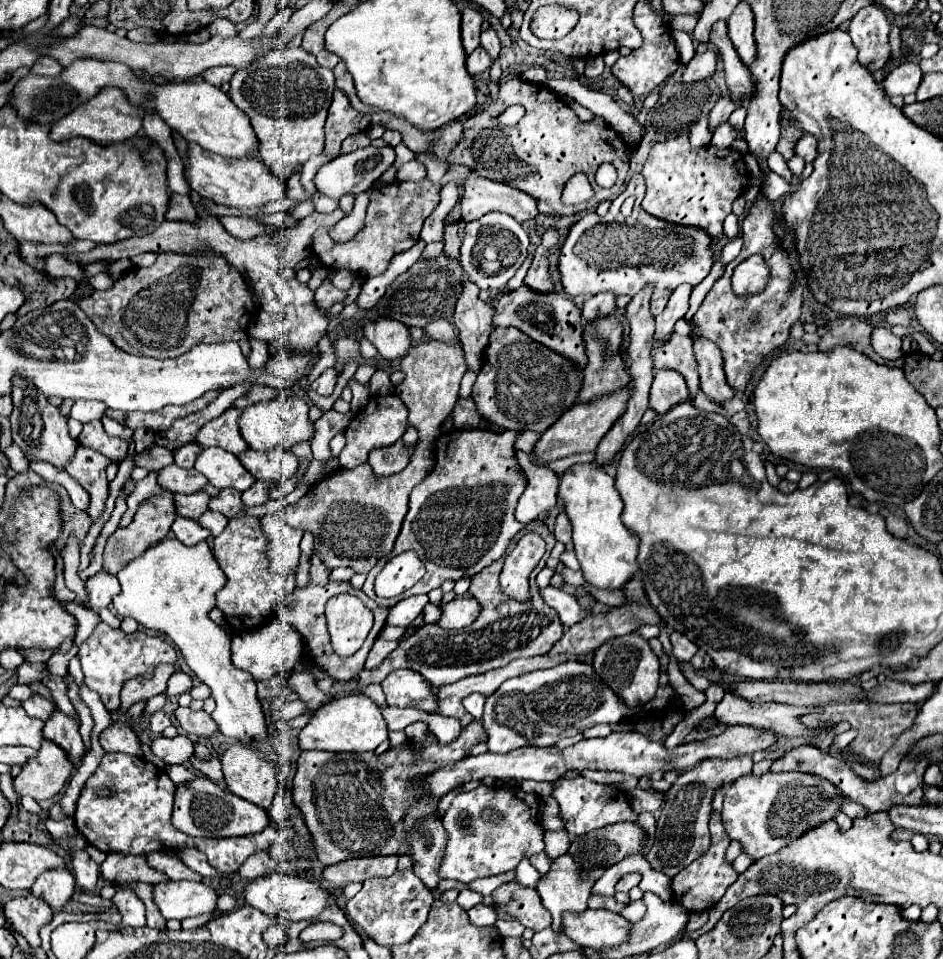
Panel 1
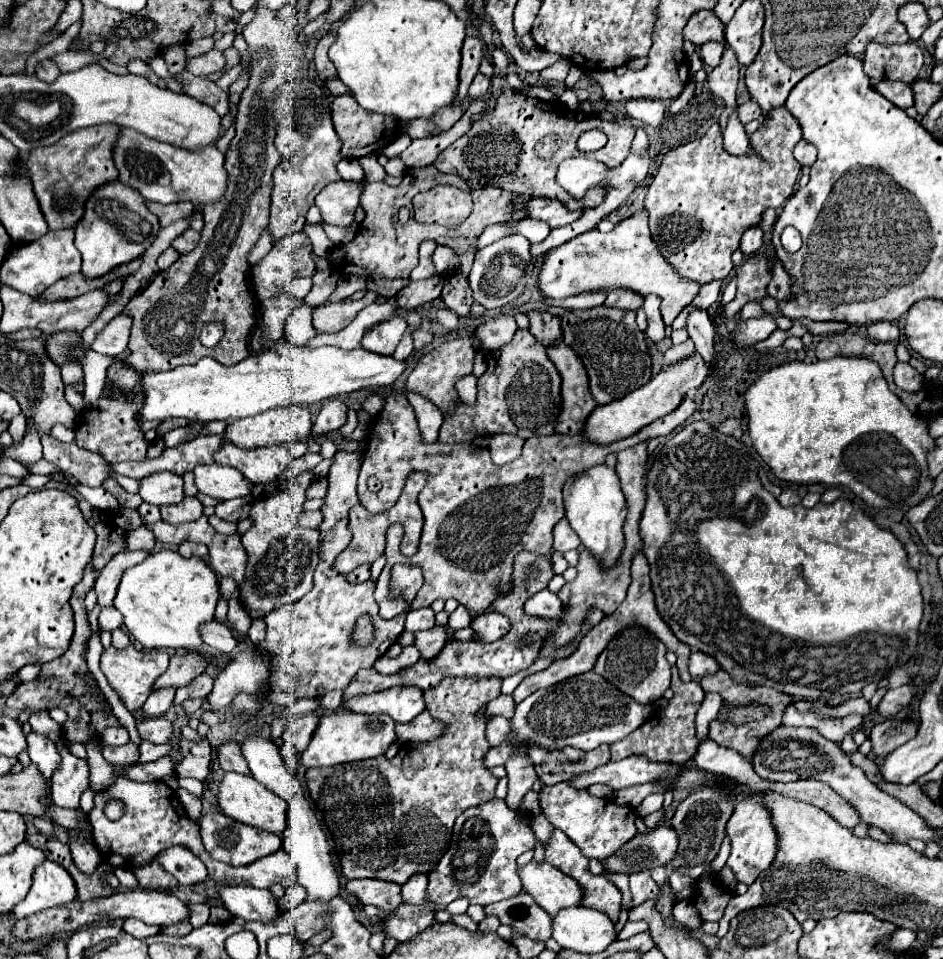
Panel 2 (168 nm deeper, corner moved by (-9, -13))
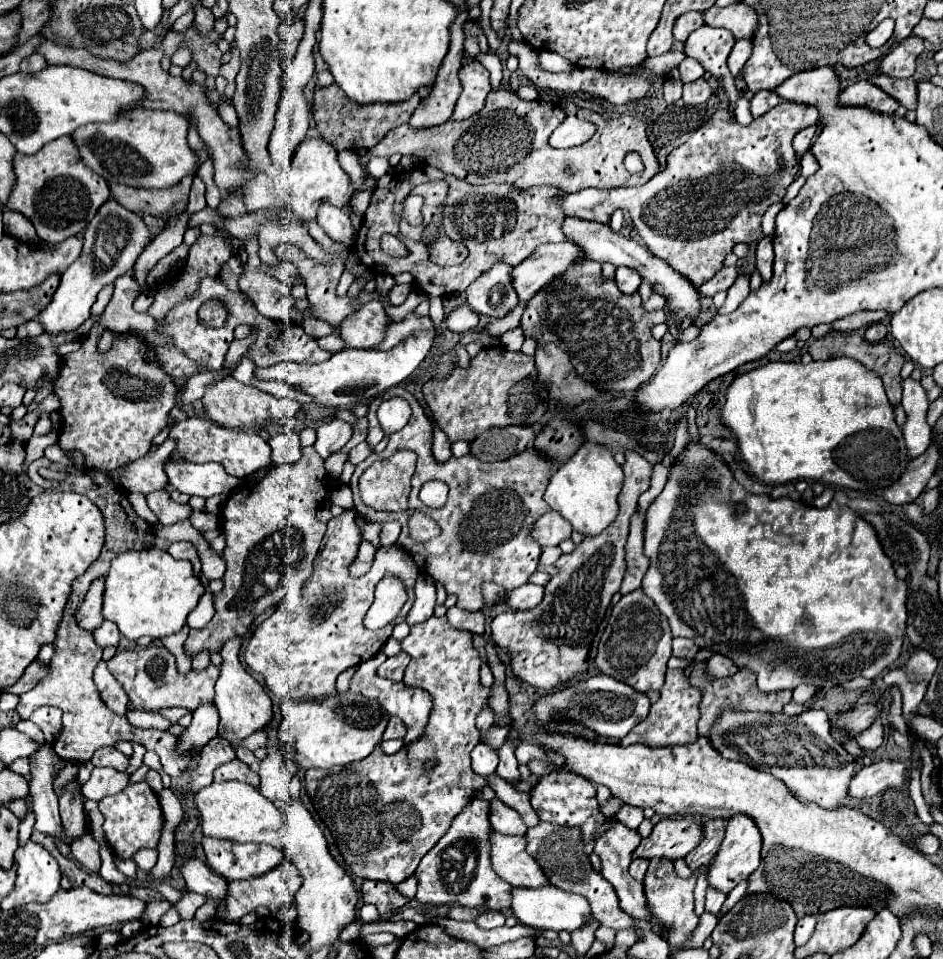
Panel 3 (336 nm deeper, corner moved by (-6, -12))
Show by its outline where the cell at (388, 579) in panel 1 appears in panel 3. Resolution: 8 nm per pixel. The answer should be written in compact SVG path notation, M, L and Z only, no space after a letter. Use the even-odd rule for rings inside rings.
M344 511L340 517L334 517L328 523L322 541L324 545L314 563L314 571L302 587L300 615L272 613L254 631L244 649L246 665L254 673L260 673L266 689L270 689L278 697L324 699L328 695L334 695L336 677L342 671L360 665L380 653L382 645L392 635L392 623L388 625L388 629L368 631L362 619L370 603L374 601L374 587L382 577L398 577L408 593L408 601L400 609L400 615L394 619L396 623L402 623L406 619L414 603L414 581L418 577L418 567L398 545L382 547L382 551L376 551L372 569L366 575L352 577L348 573L348 567L354 563L358 545L362 541L354 517L354 511Z

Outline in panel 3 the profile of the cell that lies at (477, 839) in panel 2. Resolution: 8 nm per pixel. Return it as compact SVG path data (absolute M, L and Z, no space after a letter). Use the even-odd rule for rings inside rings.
M472 799L462 813L454 819L450 831L438 841L438 845L420 861L416 869L418 893L416 899L422 905L462 905L462 907L484 907L484 905L506 905L488 907L494 911L506 911L510 907L512 885L500 879L490 865L490 841L488 841L488 801Z

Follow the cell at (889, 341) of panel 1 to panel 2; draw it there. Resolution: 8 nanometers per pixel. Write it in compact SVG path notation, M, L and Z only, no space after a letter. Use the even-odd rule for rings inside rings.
M897 362L893 376L895 376L895 384L909 392L917 392L923 382L923 376L919 376L907 362Z

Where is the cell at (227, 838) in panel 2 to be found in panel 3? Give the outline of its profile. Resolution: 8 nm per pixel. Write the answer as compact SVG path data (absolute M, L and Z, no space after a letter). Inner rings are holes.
M204 837L202 847L208 865L226 881L242 881L264 875L266 871L274 869L282 859L282 853L270 845L230 843Z

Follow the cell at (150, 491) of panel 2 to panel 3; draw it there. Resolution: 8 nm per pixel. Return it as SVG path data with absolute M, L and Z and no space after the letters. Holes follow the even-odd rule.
M166 439L156 451L146 453L146 457L140 457L136 461L130 461L118 469L122 487L126 491L136 493L152 493L156 489L166 489L166 473L164 463L170 457L174 449L174 439Z

